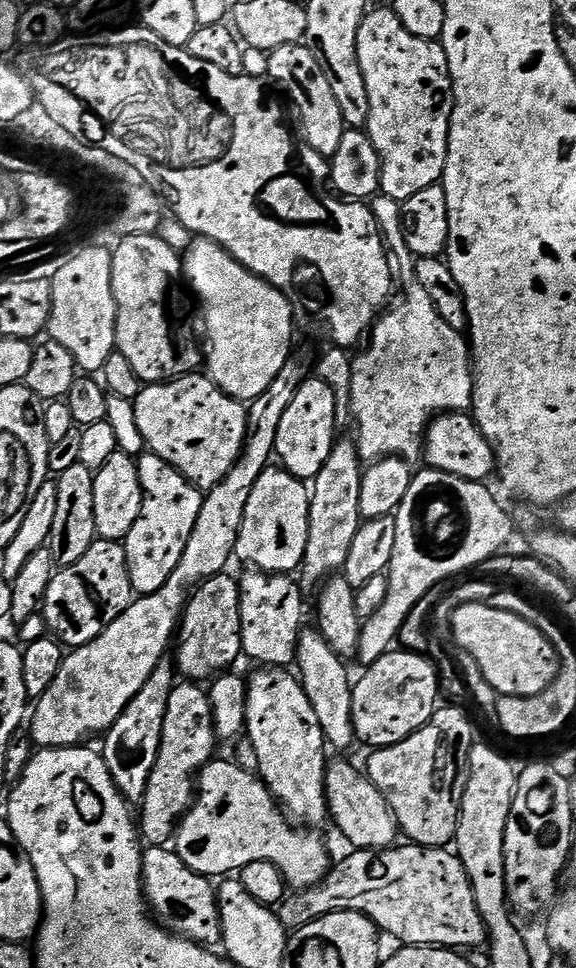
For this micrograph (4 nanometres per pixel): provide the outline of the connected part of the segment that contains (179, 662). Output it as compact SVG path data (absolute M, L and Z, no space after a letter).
M221 574L205 580L199 588L193 591L188 601L188 607L184 610L178 632L178 643L174 648L174 663L179 675L189 681L208 682L217 674L227 673L231 669L228 667L236 659L241 659L244 651L242 646L242 618L240 617L240 586L235 575L233 577L228 575Z

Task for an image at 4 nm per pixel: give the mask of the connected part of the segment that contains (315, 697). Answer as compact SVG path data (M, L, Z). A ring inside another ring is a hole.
M319 630L301 631L295 667L300 668L298 679L303 684L310 702L314 706L314 714L318 714L318 726L322 726L324 739L336 748L348 748L357 743L354 718L352 717L353 677L348 677L345 657L339 656L326 642Z

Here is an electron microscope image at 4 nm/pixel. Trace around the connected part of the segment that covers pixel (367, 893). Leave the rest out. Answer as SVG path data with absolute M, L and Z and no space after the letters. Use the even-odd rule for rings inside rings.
M411 842L402 844L377 852L372 850L349 851L349 856L337 868L335 865L321 884L285 895L278 908L278 915L284 927L295 930L326 914L360 912L370 917L381 933L389 932L394 939L400 940L396 942L404 946L435 946L468 950L464 948L476 948L483 940L485 943L489 939L488 929L474 902L474 890L470 878L455 851L447 847L427 848Z

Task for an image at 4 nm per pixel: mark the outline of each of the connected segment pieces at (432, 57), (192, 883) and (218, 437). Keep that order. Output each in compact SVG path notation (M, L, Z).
M373 7L364 17L358 30L358 62L362 78L366 82L366 94L370 94L370 118L366 129L374 142L380 159L380 192L403 202L414 194L426 190L426 186L441 183L448 167L448 135L452 117L452 75L446 62L446 50L440 40L414 38L391 7Z
M152 846L145 851L144 894L155 919L176 935L187 936L205 946L216 946L223 941L217 885L209 877L190 870L171 847Z
M189 374L165 384L149 384L141 387L134 403L147 451L170 462L197 488L218 486L238 462L248 439L248 408L227 396L211 376Z

